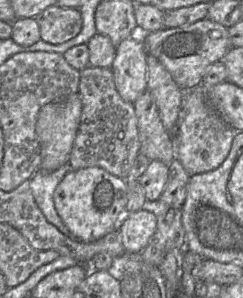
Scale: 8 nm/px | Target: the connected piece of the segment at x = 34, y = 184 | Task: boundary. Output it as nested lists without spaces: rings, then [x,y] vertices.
[[[69,162],[52,172],[38,169],[29,181],[34,200],[47,221],[64,235],[76,239],[59,217],[53,200],[53,193],[57,185],[70,170],[72,169]]]

